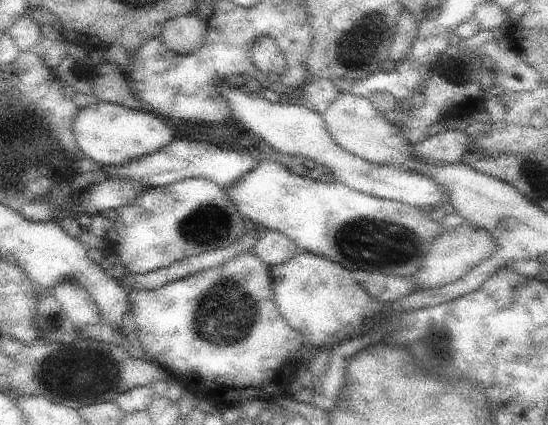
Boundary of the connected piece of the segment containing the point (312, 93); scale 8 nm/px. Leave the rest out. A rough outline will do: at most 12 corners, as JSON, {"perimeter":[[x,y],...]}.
{"perimeter":[[332,80],[307,82],[294,97],[323,116],[341,95]]}

